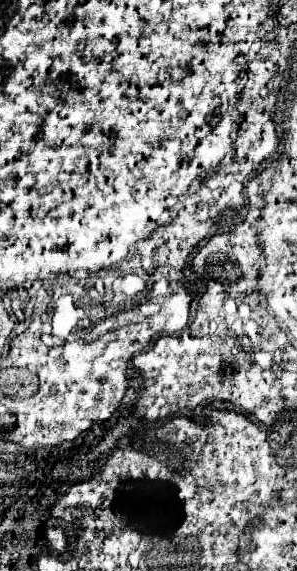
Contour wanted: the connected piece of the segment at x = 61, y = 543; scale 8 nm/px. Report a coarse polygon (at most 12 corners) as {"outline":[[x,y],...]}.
{"outline":[[62,527],[46,529],[46,541],[54,553],[64,553],[68,541]]}

